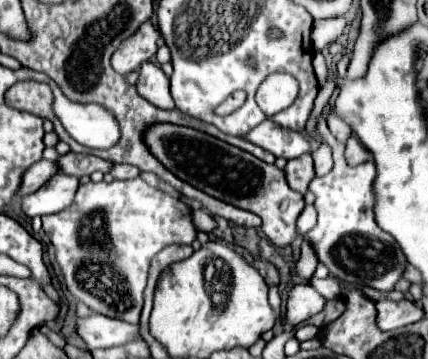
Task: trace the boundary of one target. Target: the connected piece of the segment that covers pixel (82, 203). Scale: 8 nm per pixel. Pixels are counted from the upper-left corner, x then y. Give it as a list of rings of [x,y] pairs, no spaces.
[[[132,178],[132,180],[114,180],[114,182],[88,182],[88,184],[80,184],[78,192],[76,192],[76,198],[74,202],[64,208],[62,212],[58,214],[52,214],[52,216],[42,216],[42,224],[44,224],[44,232],[48,234],[50,242],[54,244],[56,248],[56,262],[60,264],[62,268],[62,274],[64,274],[64,280],[66,280],[66,286],[68,290],[72,292],[74,298],[82,300],[92,312],[98,312],[98,314],[104,314],[104,316],[112,316],[112,318],[120,318],[120,320],[126,320],[130,324],[140,324],[140,312],[142,312],[142,294],[144,294],[144,288],[146,288],[146,278],[148,278],[148,268],[150,268],[150,260],[166,246],[170,244],[192,244],[196,240],[196,226],[192,222],[192,210],[180,200],[180,198],[174,198],[170,194],[164,194],[160,190],[154,190],[150,188],[142,178]]]

